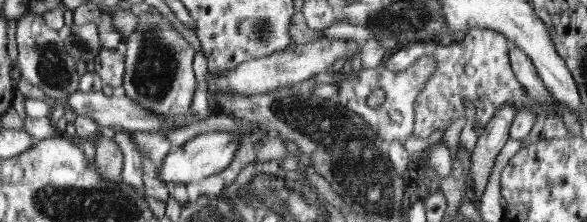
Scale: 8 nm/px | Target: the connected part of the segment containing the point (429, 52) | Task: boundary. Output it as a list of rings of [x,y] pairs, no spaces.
[[[472,28],[465,31],[466,36],[458,43],[448,46],[436,44],[433,41],[414,43],[403,49],[390,52],[382,62],[386,69],[398,72],[405,71],[417,63],[422,56],[436,58],[436,71],[428,79],[426,87],[418,93],[414,101],[414,131],[412,138],[423,141],[429,139],[434,131],[448,129],[460,117],[466,117],[466,103],[472,103],[476,109],[476,118],[473,127],[486,127],[486,123],[505,107],[508,101],[514,101],[516,112],[524,105],[536,111],[540,118],[532,126],[531,132],[524,140],[524,144],[536,144],[546,139],[568,138],[570,131],[564,126],[562,117],[555,119],[544,106],[530,97],[525,86],[518,81],[517,74],[513,72],[509,57],[508,38],[502,32],[486,28]]]

